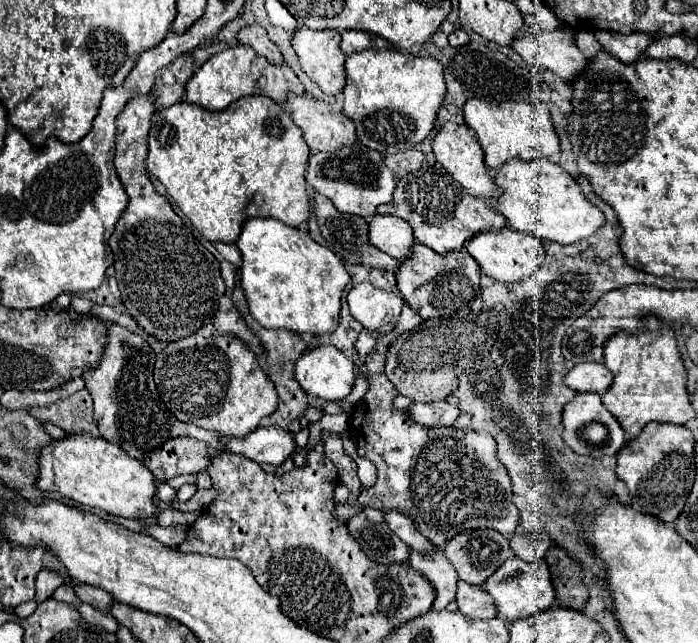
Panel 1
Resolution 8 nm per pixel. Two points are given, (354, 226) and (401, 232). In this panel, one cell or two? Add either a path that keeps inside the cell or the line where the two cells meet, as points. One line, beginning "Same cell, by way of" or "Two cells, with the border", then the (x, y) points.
Two cells, with the border (368, 220), (368, 240), (377, 249), (401, 261)

